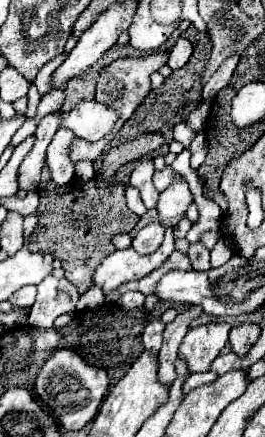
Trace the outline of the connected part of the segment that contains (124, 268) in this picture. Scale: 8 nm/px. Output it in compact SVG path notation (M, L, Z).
M167 227L165 231L167 233L164 235L163 245L155 253L151 253L151 257L141 257L135 249L127 249L115 251L101 261L94 274L94 285L103 290L105 298L116 293L122 284L149 275L173 253L173 229Z

